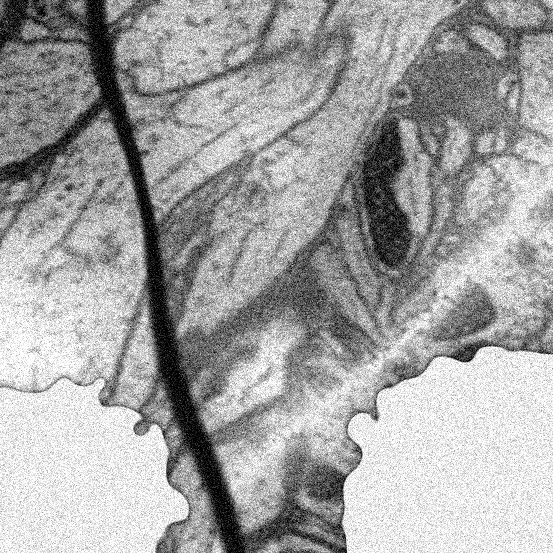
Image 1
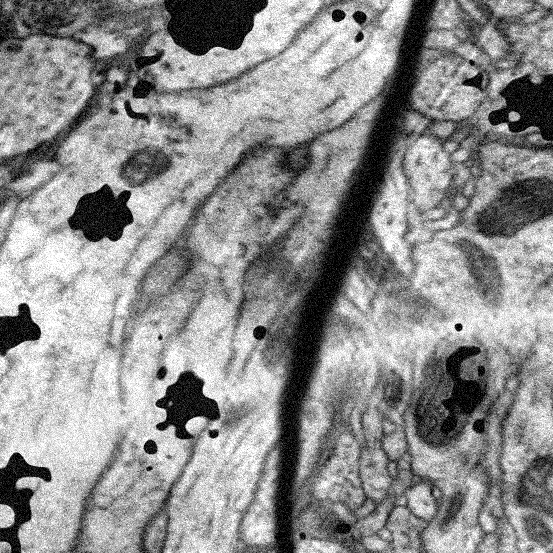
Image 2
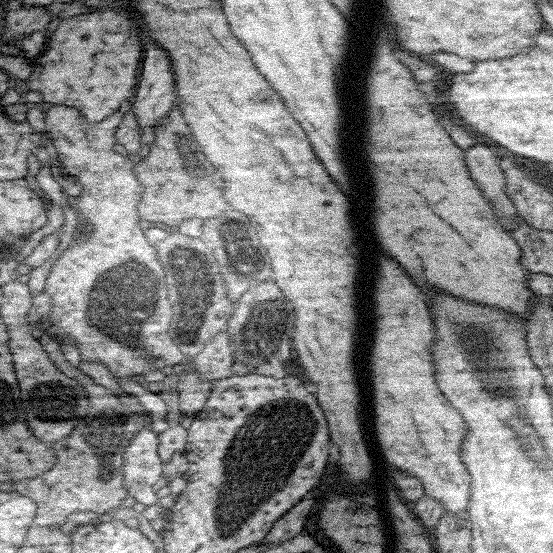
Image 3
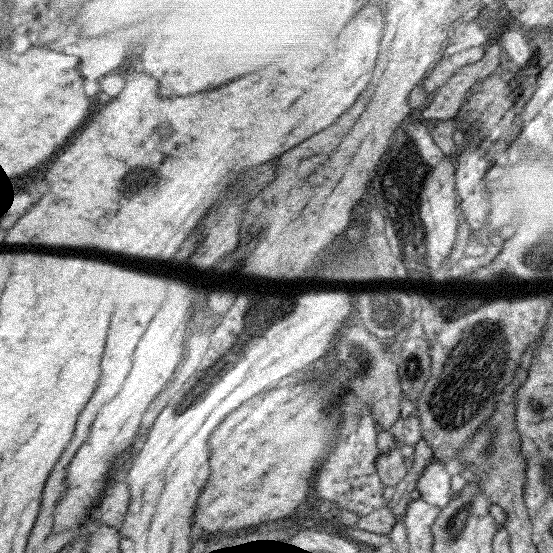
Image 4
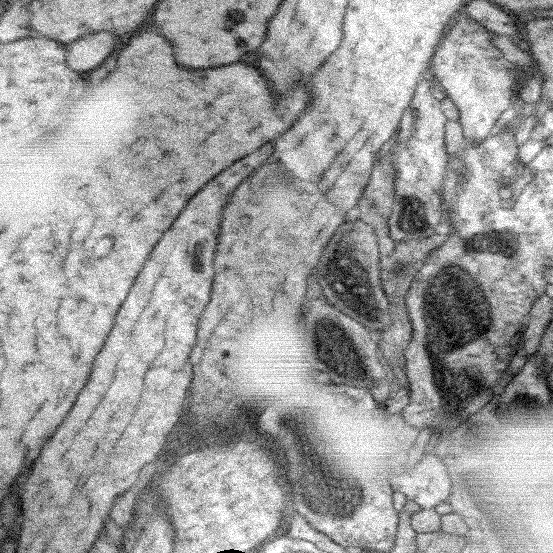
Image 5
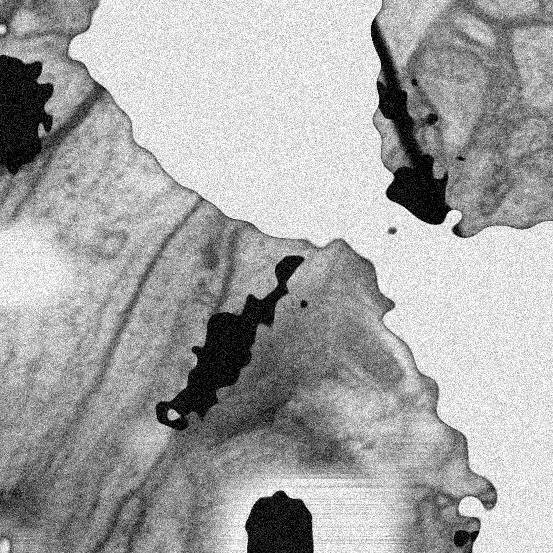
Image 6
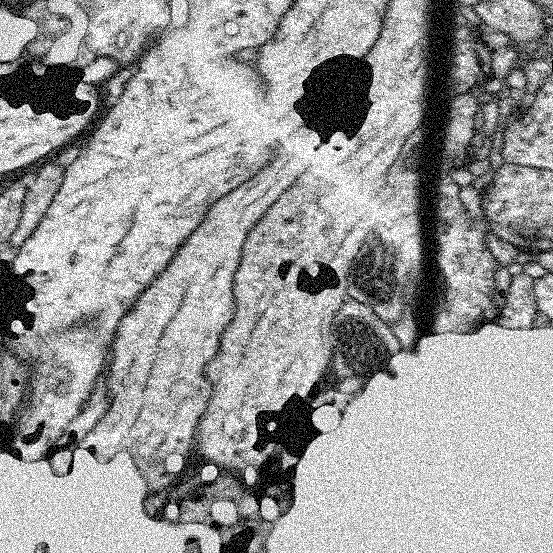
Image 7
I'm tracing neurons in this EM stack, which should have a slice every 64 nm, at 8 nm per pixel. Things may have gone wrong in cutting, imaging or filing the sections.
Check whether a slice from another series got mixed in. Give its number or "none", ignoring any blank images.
none

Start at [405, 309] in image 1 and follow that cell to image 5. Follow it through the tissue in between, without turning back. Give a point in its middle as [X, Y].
[471, 300]

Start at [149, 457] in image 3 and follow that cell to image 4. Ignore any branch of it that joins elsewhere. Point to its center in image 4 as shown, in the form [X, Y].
[434, 484]

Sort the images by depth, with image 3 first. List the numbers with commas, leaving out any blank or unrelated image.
3, 7, 5, 6, 1, 4, 2

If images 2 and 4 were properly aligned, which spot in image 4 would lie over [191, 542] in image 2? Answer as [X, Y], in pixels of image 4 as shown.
[152, 520]

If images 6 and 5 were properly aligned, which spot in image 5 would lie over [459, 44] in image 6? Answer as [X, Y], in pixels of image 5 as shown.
[481, 38]

